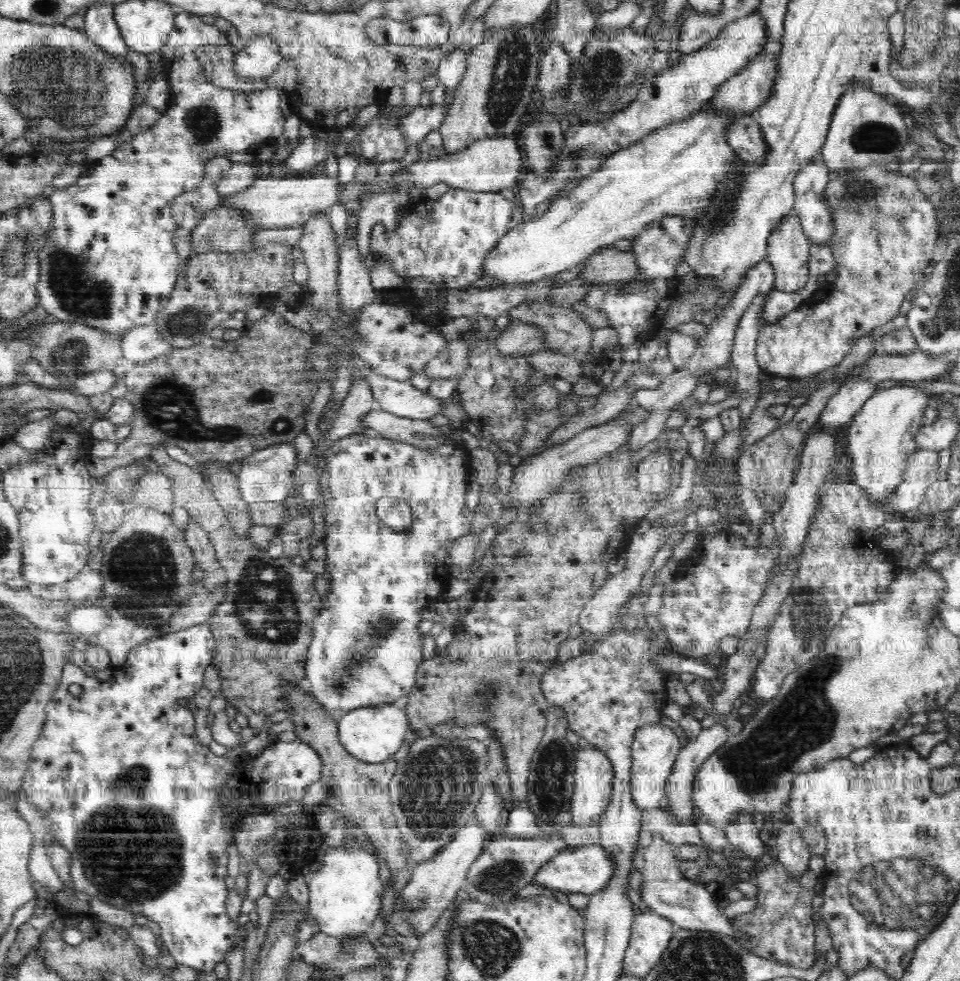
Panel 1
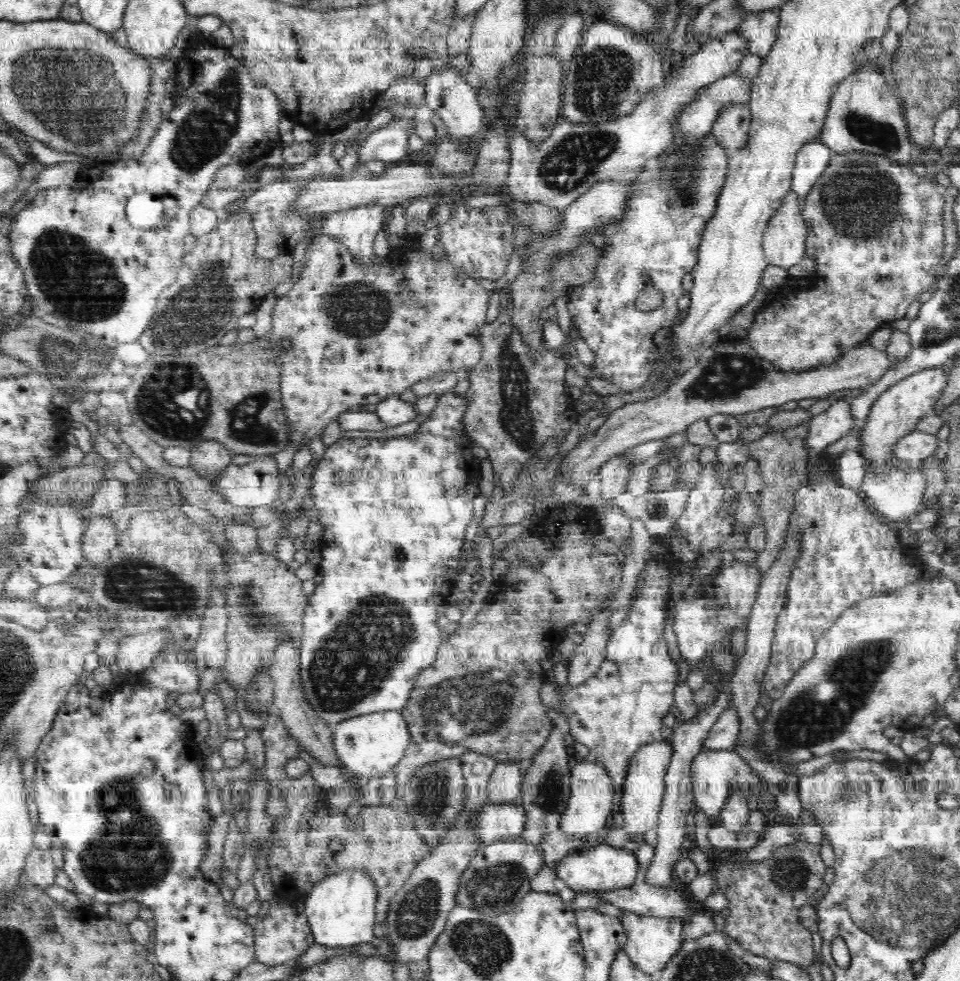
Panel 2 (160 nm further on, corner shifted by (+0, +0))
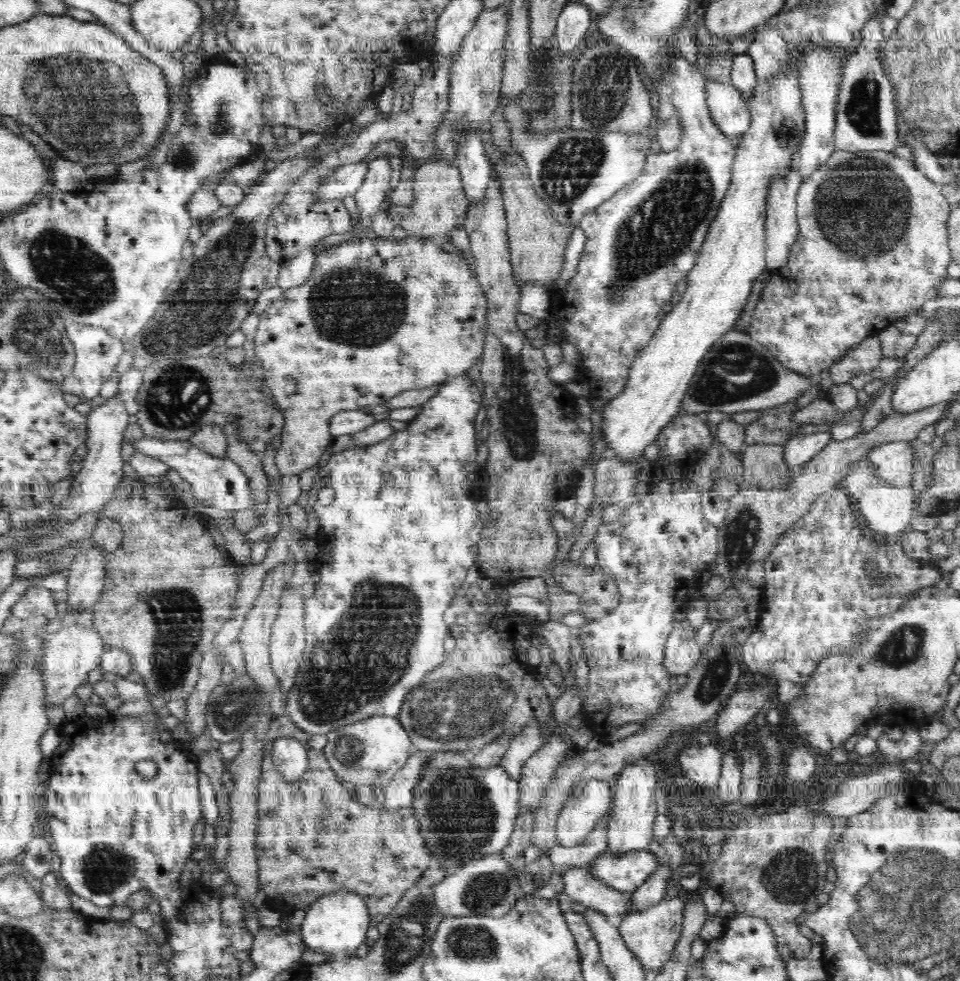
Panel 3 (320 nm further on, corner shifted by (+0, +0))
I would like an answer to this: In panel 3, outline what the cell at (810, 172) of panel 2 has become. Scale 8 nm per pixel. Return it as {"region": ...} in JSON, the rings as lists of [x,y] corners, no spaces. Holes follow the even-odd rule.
{"region":[[[807,49],[801,57],[800,87],[802,88],[802,101],[806,112],[806,128],[801,147],[798,150],[795,168],[802,180],[808,178],[823,165],[837,149],[834,145],[836,127],[836,106],[840,94],[840,82],[844,75],[846,63],[840,61],[844,51],[828,51],[828,49]]]}

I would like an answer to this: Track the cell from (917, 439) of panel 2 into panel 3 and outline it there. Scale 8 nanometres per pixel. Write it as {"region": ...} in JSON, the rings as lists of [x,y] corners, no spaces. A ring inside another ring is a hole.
{"region":[[[898,440],[873,448],[866,456],[868,463],[874,467],[874,475],[878,475],[883,482],[894,487],[910,487],[914,473],[914,449],[910,440]]]}

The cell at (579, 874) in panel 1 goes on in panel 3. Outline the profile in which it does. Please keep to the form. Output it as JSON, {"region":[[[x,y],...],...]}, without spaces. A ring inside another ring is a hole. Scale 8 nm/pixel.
{"region":[[[649,849],[622,852],[619,856],[614,856],[614,852],[602,852],[585,869],[589,872],[591,878],[601,878],[606,886],[623,893],[631,893],[654,874],[658,864],[660,864],[660,861],[656,859],[656,854],[650,853]]]}

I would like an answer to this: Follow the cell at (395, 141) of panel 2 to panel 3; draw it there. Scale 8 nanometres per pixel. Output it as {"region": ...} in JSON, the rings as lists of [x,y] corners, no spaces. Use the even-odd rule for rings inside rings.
{"region":[[[365,157],[360,162],[335,168],[328,176],[323,178],[320,188],[313,196],[313,200],[315,202],[343,201],[346,196],[354,196],[354,193],[364,182],[369,162],[370,160]]]}

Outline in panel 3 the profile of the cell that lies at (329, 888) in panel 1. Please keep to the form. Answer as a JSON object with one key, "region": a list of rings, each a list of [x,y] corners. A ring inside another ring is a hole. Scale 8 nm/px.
{"region":[[[352,889],[324,893],[300,916],[296,931],[306,948],[333,958],[351,958],[361,944],[367,943],[366,930],[370,928],[369,909],[364,897]]]}

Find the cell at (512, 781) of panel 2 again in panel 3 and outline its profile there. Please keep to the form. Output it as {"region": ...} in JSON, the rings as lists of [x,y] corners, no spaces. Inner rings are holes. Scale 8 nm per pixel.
{"region":[[[530,724],[520,736],[512,739],[506,755],[499,762],[510,778],[519,780],[524,763],[542,749],[545,737],[535,724]]]}

